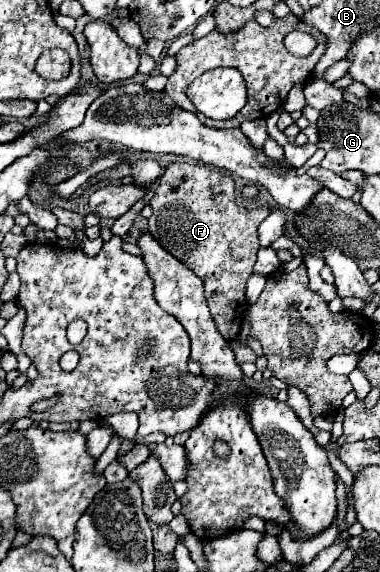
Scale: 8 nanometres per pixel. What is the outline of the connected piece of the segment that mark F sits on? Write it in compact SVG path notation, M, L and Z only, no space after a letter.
M174 162L160 176L152 198L152 216L148 220L148 232L162 248L174 258L184 262L206 288L206 300L218 332L224 340L234 340L240 332L240 324L246 312L246 282L254 272L258 242L258 224L270 214L260 202L244 202L236 198L236 184L212 166Z

